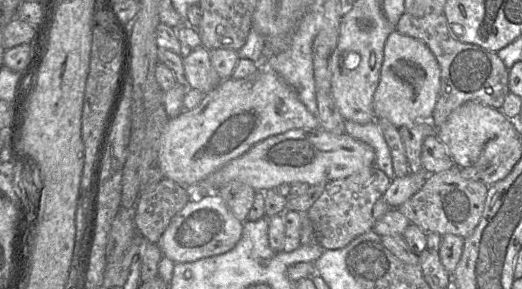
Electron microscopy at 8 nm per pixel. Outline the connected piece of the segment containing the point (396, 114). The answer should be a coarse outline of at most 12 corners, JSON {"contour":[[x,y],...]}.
{"contour":[[394,27],[373,97],[395,127],[431,122],[440,66]]}

